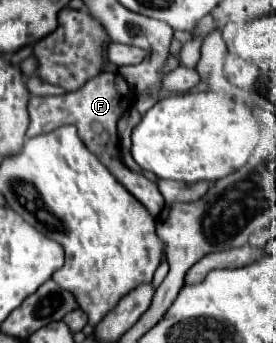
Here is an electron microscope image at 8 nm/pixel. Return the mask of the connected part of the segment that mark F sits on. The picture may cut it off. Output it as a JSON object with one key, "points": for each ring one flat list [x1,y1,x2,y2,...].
{"points":[[103,72,95,78,91,78,81,90,75,92,67,92,63,96,31,96,29,100,29,116,31,116,31,124,27,130,27,138,35,138,39,134,47,134,53,132,61,126,75,126,77,134,81,136,83,144,97,154,97,158,109,166,107,170,113,172,113,176,117,178,119,184,123,184,153,216,157,216,163,206,165,200,157,188,155,182,147,180,145,176,141,176,139,172,133,172,131,168,127,168,123,164,123,160,119,158,119,148,117,148,117,122,119,118,129,110,129,100,133,98,133,92,129,90,129,86,119,80,119,74,113,72]]}

